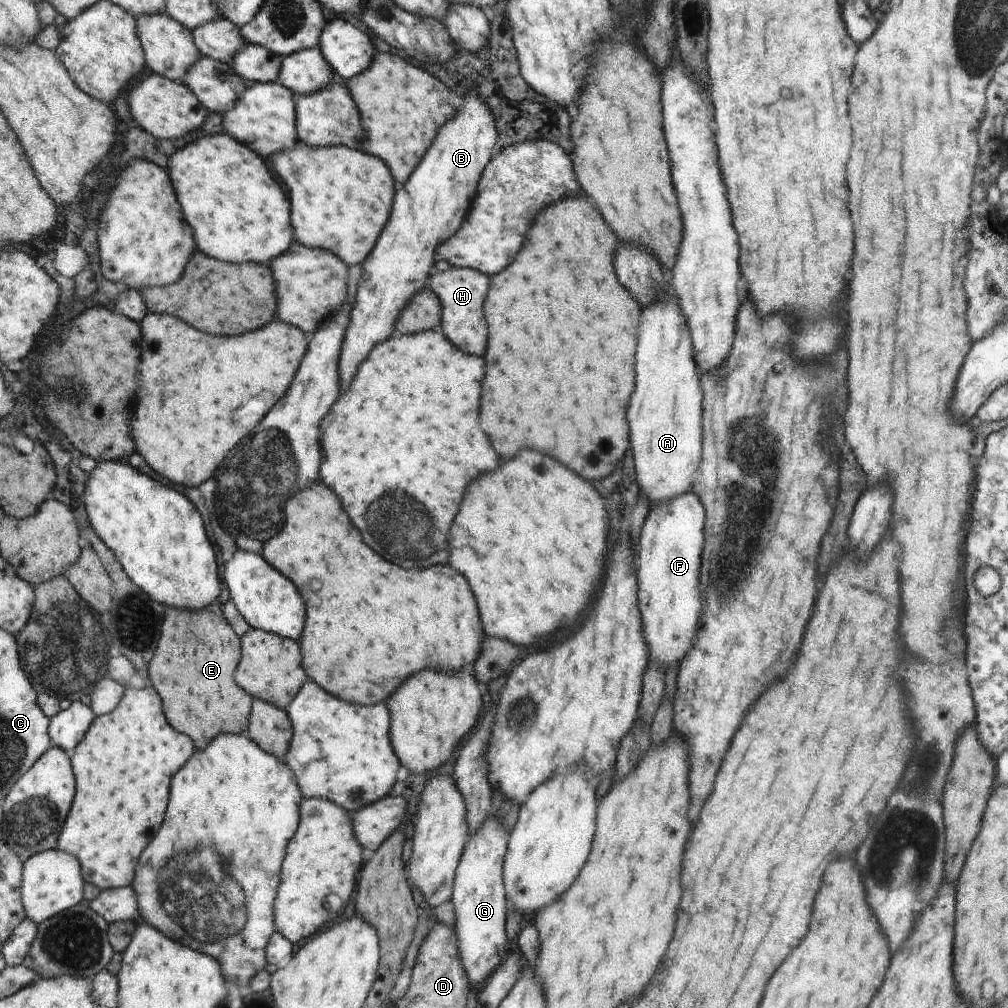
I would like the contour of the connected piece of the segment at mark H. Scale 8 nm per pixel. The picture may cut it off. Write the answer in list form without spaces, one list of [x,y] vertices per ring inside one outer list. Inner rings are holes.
[[[451,267],[445,272],[435,273],[429,281],[429,288],[438,296],[441,307],[444,308],[439,331],[450,343],[460,346],[460,350],[466,350],[474,356],[484,356],[486,352],[488,320],[485,319],[484,305],[491,285],[492,279],[488,275],[465,267]]]

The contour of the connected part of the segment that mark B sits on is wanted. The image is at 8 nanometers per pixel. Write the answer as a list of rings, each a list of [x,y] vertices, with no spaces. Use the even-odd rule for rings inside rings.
[[[474,94],[466,100],[459,100],[458,114],[454,114],[446,125],[440,126],[430,148],[426,150],[422,160],[407,182],[404,182],[394,198],[393,215],[385,226],[386,232],[378,238],[378,250],[374,250],[374,258],[369,258],[361,266],[361,272],[355,283],[355,295],[352,299],[353,310],[351,321],[345,336],[344,348],[341,352],[341,392],[346,392],[353,383],[354,376],[363,361],[372,353],[380,342],[389,341],[394,330],[394,322],[401,317],[408,303],[424,289],[428,274],[434,266],[434,254],[442,242],[447,242],[462,225],[470,209],[472,200],[478,191],[478,180],[482,170],[490,161],[492,148],[500,137],[493,111],[482,104]]]

